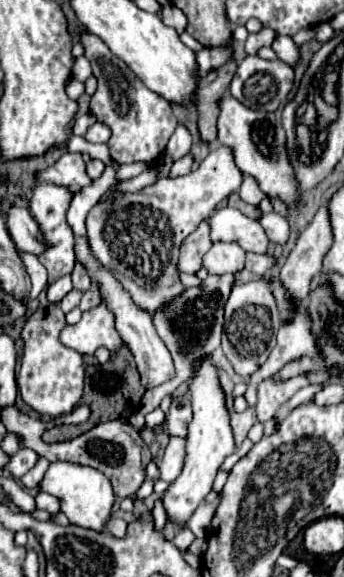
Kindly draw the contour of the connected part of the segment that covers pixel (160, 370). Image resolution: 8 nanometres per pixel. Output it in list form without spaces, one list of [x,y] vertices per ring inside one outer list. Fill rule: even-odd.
[[[78,237],[76,239],[76,259],[86,267],[90,279],[98,281],[100,283],[100,291],[106,299],[106,305],[114,311],[114,317],[116,317],[116,331],[120,333],[120,337],[124,339],[124,343],[128,345],[128,349],[132,349],[132,355],[136,357],[136,365],[140,369],[140,377],[144,381],[144,387],[150,389],[150,387],[156,387],[156,385],[162,385],[166,383],[168,379],[172,379],[172,373],[174,373],[174,365],[172,365],[172,357],[164,345],[164,341],[160,341],[154,325],[152,325],[152,317],[148,315],[148,311],[140,309],[134,305],[134,301],[130,299],[130,295],[120,287],[120,283],[112,277],[110,271],[106,271],[102,265],[96,263],[96,259],[90,255],[90,249],[88,249],[88,241],[86,237]]]

